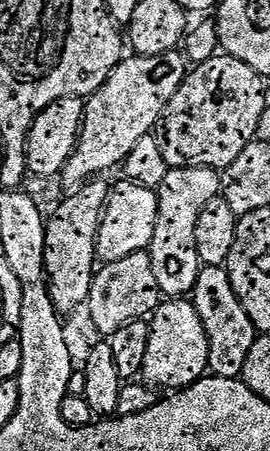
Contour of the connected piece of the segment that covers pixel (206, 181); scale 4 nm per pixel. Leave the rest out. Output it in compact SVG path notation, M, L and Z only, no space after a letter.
M176 166L168 169L157 193L157 228L149 247L153 276L157 276L160 295L168 299L187 298L195 289L201 269L197 256L197 219L209 200L220 197L221 174L207 166Z

